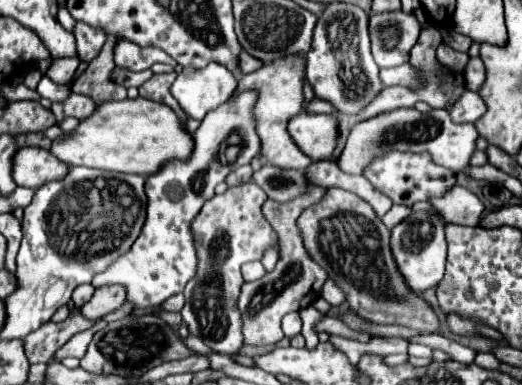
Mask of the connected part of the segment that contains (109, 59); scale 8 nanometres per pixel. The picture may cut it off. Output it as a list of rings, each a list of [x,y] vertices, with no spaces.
[[[111,36],[107,40],[107,44],[103,46],[101,54],[89,62],[87,70],[73,84],[75,94],[85,94],[85,96],[97,100],[95,108],[109,100],[125,100],[127,98],[127,90],[121,86],[113,86],[113,82],[111,82],[109,70],[113,70],[113,66],[115,66],[115,62],[113,62],[115,42],[117,42],[117,38]]]

